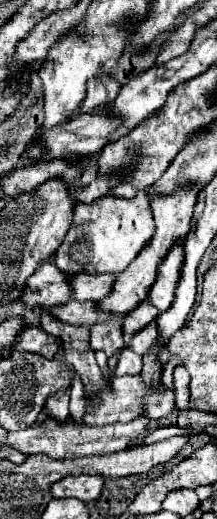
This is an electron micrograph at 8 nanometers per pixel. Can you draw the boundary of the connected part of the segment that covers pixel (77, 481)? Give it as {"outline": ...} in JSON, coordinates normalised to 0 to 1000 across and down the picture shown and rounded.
{"outline":[[[452,913],[323,917],[240,936],[240,956],[249,960],[359,960],[378,967],[415,967],[461,956],[470,936],[479,936],[479,921],[452,921]]]}

